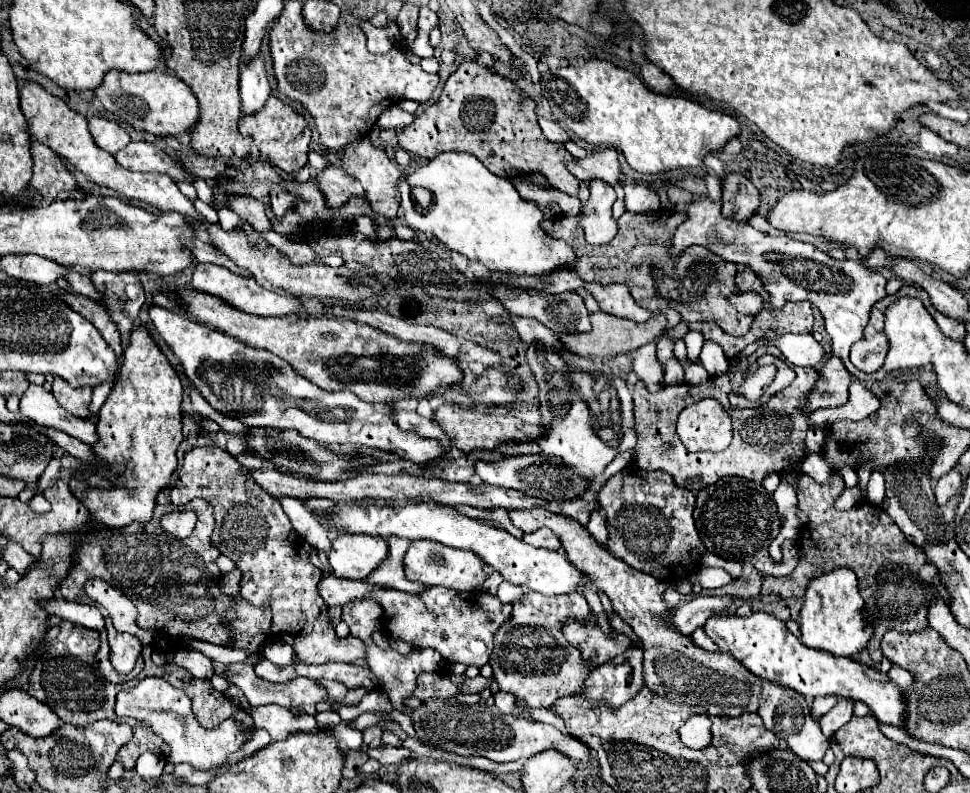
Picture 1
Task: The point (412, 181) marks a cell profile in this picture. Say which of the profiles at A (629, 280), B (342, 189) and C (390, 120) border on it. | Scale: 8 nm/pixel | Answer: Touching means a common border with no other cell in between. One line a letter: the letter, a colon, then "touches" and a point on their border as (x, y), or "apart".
A: touches (559, 240)
B: apart
C: apart

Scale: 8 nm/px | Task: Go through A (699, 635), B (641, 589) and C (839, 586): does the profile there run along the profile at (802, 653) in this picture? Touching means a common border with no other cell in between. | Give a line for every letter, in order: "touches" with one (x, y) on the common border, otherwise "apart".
A: touches (710, 638)
B: touches (742, 664)
C: touches (824, 650)

